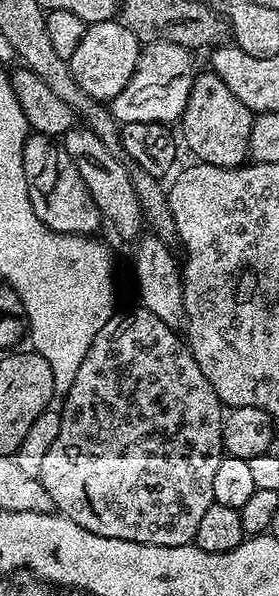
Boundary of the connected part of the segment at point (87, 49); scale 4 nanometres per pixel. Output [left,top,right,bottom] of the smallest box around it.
[69,19,142,102]

